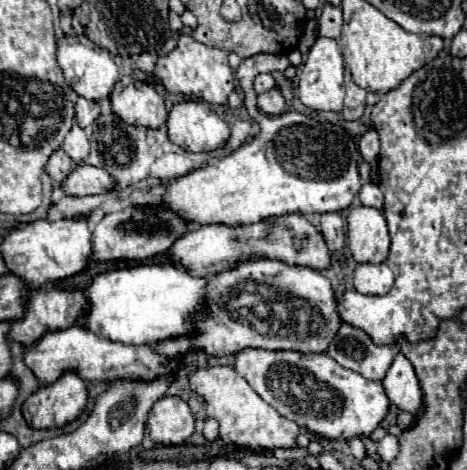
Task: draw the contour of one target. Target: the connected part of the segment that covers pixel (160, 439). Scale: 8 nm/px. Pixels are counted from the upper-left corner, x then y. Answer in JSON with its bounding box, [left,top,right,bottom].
[148,397,194,445]

